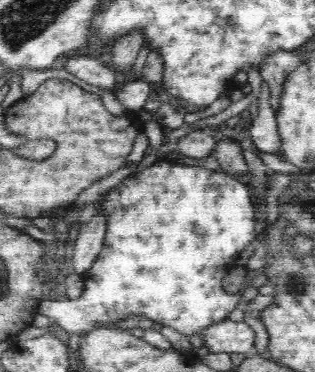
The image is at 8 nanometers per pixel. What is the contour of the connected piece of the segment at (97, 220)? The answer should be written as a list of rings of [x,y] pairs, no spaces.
[[[103,213],[92,216],[81,225],[75,240],[73,267],[76,274],[82,275],[96,262],[102,247],[107,229],[107,217]]]

